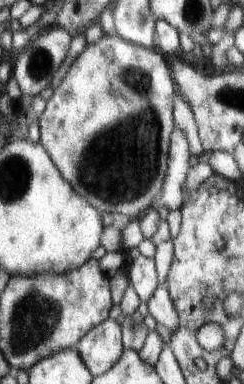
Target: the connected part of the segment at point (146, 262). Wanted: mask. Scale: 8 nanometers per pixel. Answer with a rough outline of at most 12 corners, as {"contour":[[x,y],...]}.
{"contour":[[158,257],[133,260],[130,281],[143,302],[160,285]]}

